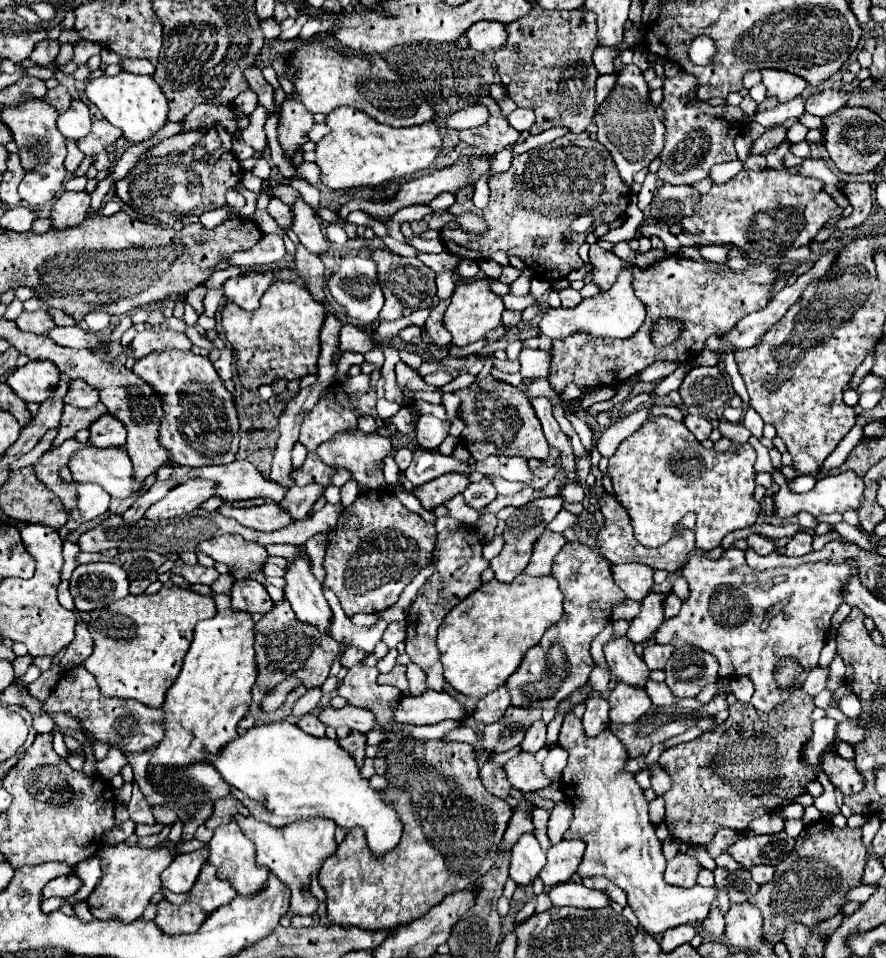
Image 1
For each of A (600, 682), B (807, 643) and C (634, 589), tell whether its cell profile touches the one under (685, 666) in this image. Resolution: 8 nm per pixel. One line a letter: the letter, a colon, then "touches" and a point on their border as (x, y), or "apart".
A: apart
B: touches (704, 651)
C: apart

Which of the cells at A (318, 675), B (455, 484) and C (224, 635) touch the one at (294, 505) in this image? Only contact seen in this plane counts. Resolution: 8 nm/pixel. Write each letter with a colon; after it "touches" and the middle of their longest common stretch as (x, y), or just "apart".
A: apart
B: apart
C: apart

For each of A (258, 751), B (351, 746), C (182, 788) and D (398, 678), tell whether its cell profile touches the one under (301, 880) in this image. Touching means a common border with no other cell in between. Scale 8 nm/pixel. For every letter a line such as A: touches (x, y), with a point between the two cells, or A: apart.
A: touches (318, 816)
B: apart
C: apart
D: apart

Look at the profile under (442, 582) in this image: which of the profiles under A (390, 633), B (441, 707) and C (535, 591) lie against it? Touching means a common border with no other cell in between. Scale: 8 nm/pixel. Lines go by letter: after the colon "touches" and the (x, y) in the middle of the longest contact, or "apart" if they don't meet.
A: touches (406, 631)
B: touches (435, 689)
C: touches (440, 625)

